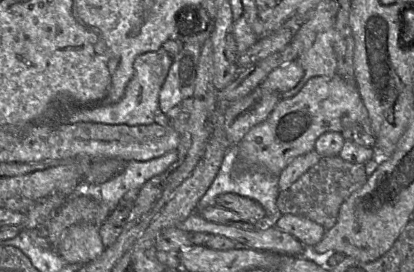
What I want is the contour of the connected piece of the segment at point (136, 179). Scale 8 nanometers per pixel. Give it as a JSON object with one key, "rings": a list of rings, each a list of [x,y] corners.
{"rings":[[[176,151],[149,161],[129,161],[124,170],[112,179],[83,189],[95,200],[114,209],[130,191],[137,190],[151,178],[163,173],[178,158]]]}

